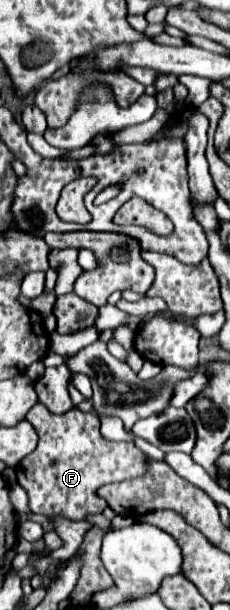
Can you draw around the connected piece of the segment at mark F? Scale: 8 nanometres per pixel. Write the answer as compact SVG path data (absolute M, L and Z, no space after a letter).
M37 402L37 406L27 412L25 420L37 430L39 444L19 462L17 480L29 494L29 508L35 514L83 520L87 514L103 512L107 502L97 496L97 490L105 484L137 478L145 474L149 466L147 454L133 442L105 440L99 434L99 418L95 414L85 414L71 408L69 414L57 416Z

